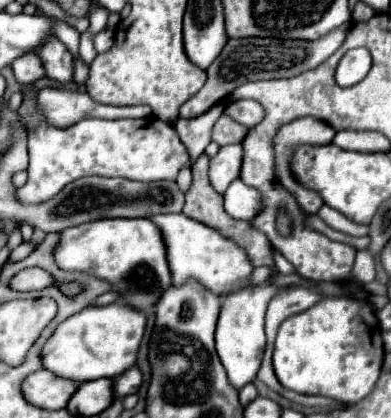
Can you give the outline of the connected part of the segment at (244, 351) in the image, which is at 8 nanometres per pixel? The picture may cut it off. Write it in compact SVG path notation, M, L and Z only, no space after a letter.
M271 285L239 289L229 293L221 303L215 343L217 343L219 359L235 389L241 389L243 385L251 383L259 371L263 351L265 351L265 311L267 311L267 303L277 291L281 289L275 289Z

